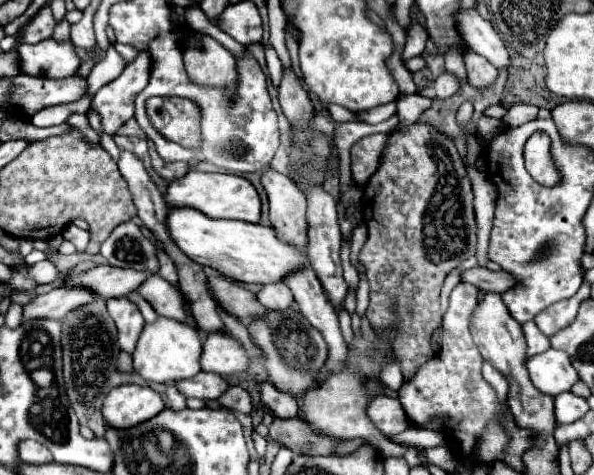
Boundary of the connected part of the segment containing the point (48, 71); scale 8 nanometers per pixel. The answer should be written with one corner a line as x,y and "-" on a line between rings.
45,39
35,45
21,45
19,59
23,59
23,73
25,75
39,75
39,77
69,77
75,75
81,67
81,59
75,51
73,41
55,41

